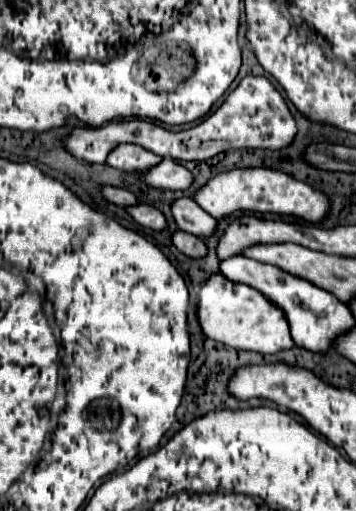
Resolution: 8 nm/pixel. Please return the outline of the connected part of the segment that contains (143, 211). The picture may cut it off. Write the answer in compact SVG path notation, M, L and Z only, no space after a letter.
M139 204L139 206L131 206L127 208L127 212L145 228L153 228L153 230L165 230L167 228L167 220L165 216L149 204Z

